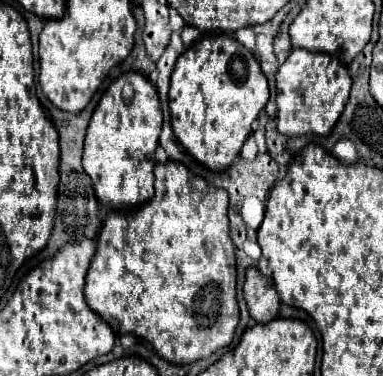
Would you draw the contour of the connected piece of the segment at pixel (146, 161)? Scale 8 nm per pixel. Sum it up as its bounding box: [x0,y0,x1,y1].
[83,71,163,211]

